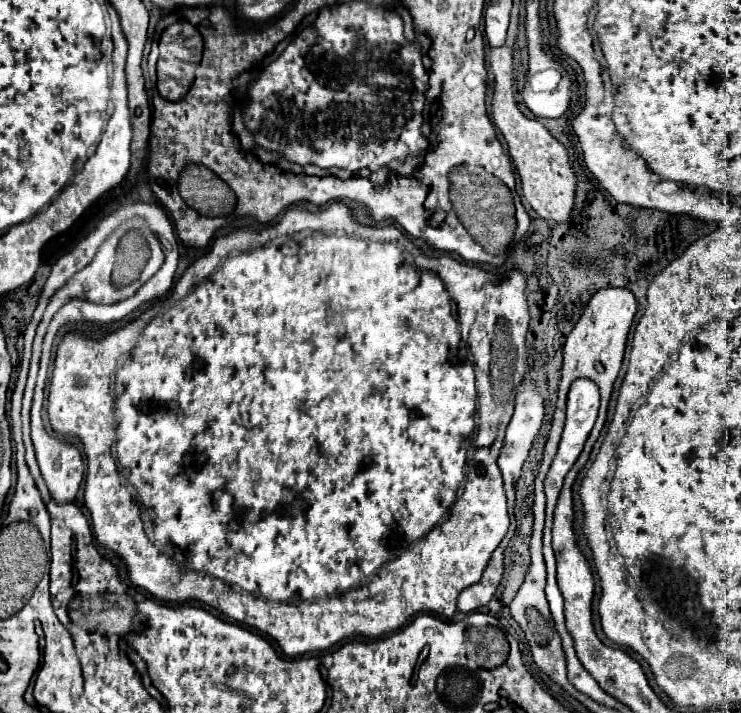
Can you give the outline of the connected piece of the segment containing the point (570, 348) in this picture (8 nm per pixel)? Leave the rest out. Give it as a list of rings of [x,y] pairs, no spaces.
[[[604,288],[604,290],[598,290],[584,314],[580,316],[578,324],[574,326],[574,330],[568,334],[566,338],[566,344],[564,344],[564,364],[562,364],[562,380],[560,380],[560,388],[566,388],[566,378],[580,378],[580,376],[586,376],[590,380],[594,380],[600,388],[600,396],[602,396],[602,404],[600,404],[600,412],[598,412],[598,418],[596,418],[596,426],[592,428],[590,436],[588,436],[588,442],[580,454],[580,458],[576,460],[576,464],[572,466],[572,470],[566,474],[564,478],[564,486],[562,486],[562,492],[568,492],[568,488],[572,488],[574,480],[576,480],[576,474],[580,472],[580,468],[586,464],[588,460],[588,454],[592,450],[592,444],[596,442],[602,426],[604,426],[604,420],[606,420],[606,408],[608,408],[608,402],[610,402],[610,396],[612,396],[612,388],[614,388],[614,382],[618,378],[618,372],[620,372],[620,366],[622,366],[622,358],[624,358],[624,346],[626,346],[626,338],[628,338],[628,330],[630,330],[630,324],[634,320],[634,314],[636,314],[636,298],[630,290],[626,288]]]

